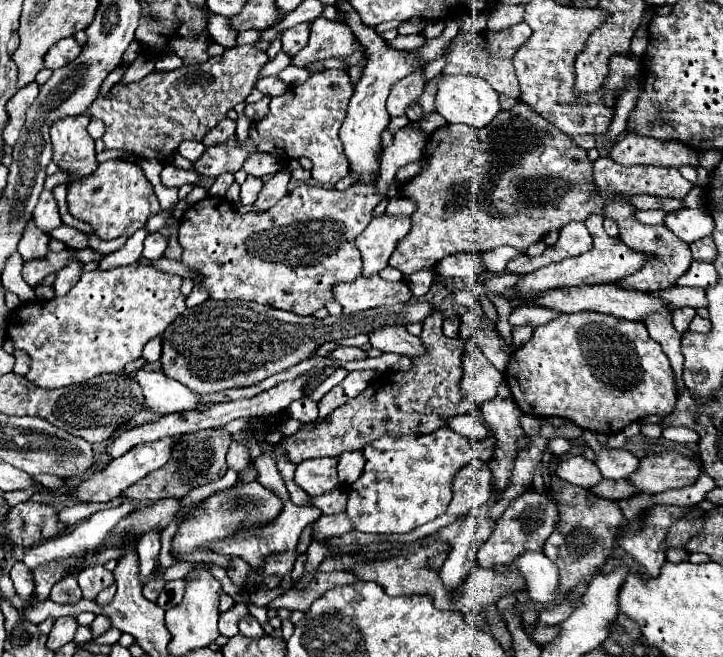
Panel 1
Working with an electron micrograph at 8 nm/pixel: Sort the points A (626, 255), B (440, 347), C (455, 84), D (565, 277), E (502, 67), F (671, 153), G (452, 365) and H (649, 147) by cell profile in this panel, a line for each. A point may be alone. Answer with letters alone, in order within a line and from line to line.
A D
B G
C
E
F H

